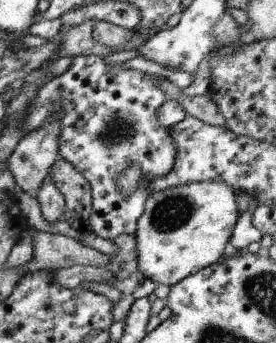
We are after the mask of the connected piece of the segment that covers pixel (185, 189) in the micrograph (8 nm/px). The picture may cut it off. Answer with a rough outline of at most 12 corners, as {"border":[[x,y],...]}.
{"border":[[219,181],[149,195],[136,265],[170,287],[217,263],[238,217]]}

